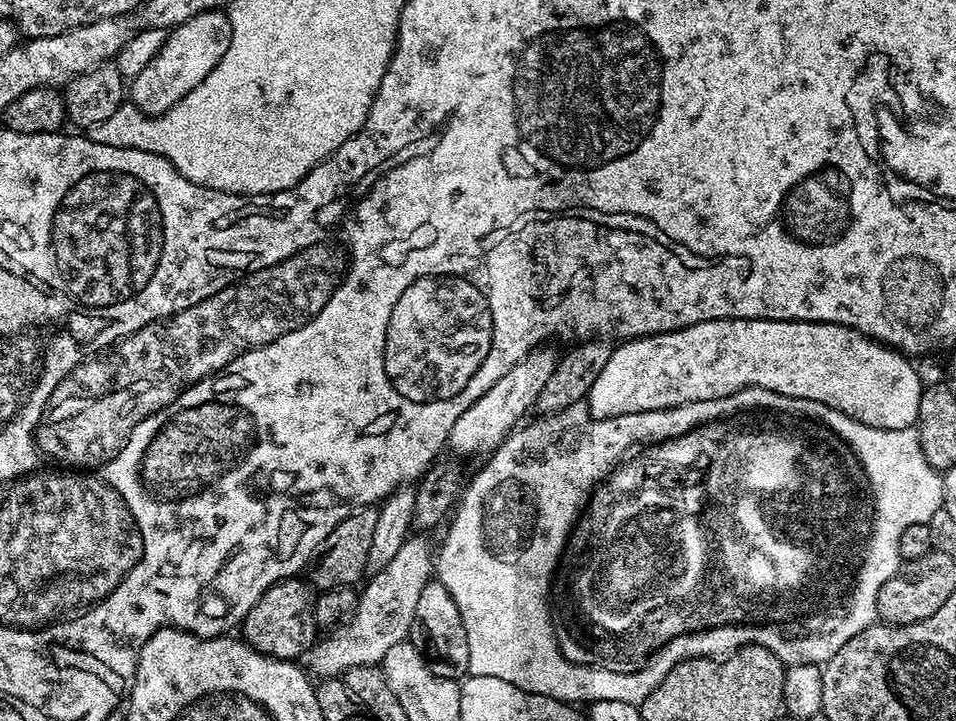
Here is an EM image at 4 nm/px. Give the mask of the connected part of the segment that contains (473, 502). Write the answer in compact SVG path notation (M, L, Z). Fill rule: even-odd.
M745 391L735 392L726 398L699 400L677 408L622 414L605 420L592 419L583 403L571 404L566 410L541 419L544 420L541 423L517 427L501 442L486 470L467 481L468 489L460 500L460 509L436 564L435 575L454 598L458 614L462 614L470 649L468 676L502 678L502 682L510 682L527 692L538 692L565 702L621 699L622 692L616 689L618 677L611 672L583 668L580 663L565 658L559 644L553 644L548 619L545 619L545 580L552 562L562 558L569 541L568 521L572 513L578 512L577 505L592 496L595 484L606 479L615 470L616 463L624 455L627 457L641 440L659 437L668 441L685 434L685 429L727 421L732 418L728 416L743 410L746 397Z

